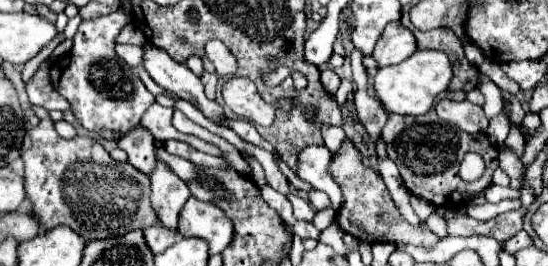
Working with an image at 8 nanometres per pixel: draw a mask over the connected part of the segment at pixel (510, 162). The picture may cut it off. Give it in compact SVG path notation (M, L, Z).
M507 146L501 148L499 160L501 160L501 170L511 178L511 188L519 190L519 186L521 186L521 174L523 174L521 160L515 158L515 154L511 154L511 148L507 148Z

